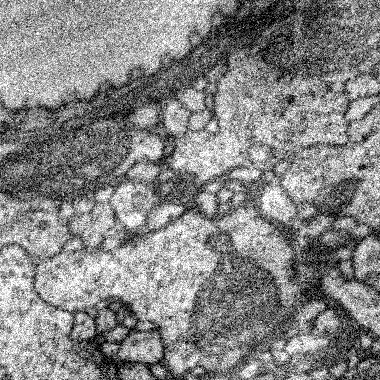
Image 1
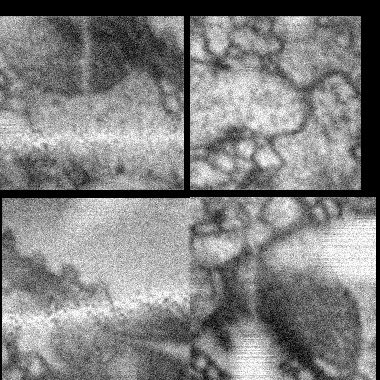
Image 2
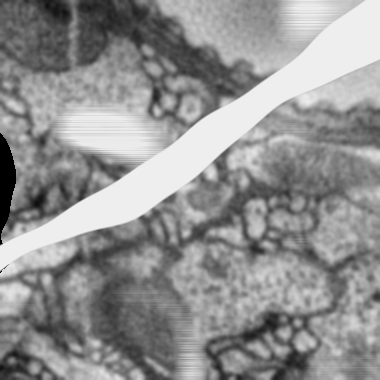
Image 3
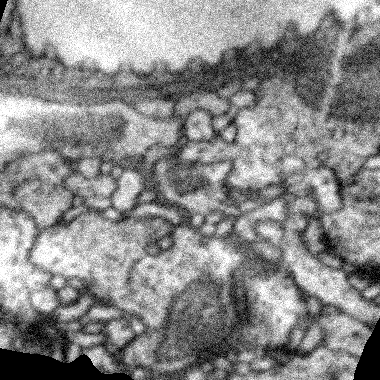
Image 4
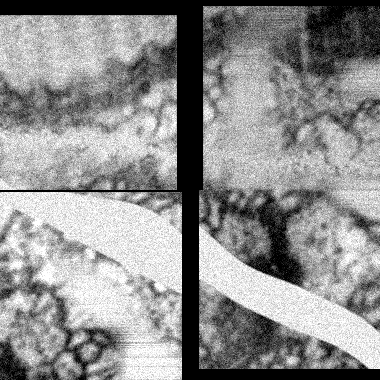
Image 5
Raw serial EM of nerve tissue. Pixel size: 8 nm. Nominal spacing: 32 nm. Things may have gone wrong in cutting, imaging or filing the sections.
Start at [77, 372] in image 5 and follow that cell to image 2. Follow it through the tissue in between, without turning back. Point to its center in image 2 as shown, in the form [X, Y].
[264, 157]

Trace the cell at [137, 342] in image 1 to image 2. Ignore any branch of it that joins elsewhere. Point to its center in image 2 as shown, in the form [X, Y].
[202, 174]

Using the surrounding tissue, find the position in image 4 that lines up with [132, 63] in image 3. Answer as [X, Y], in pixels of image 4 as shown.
[262, 99]

